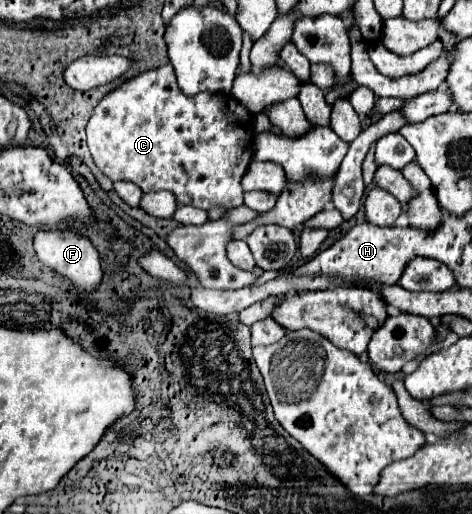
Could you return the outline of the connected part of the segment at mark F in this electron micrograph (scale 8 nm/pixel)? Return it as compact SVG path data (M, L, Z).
M56 228L56 230L38 230L34 236L34 250L36 256L42 264L48 268L56 270L58 274L66 276L72 280L72 284L84 292L96 288L102 280L102 270L100 270L100 256L94 244L74 228Z

